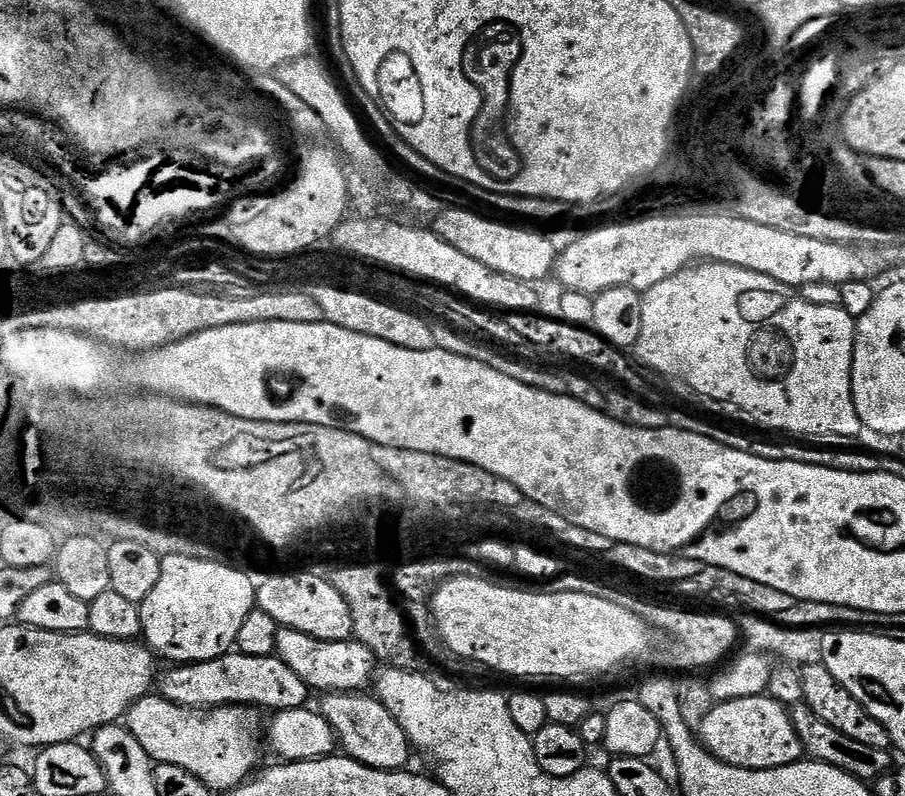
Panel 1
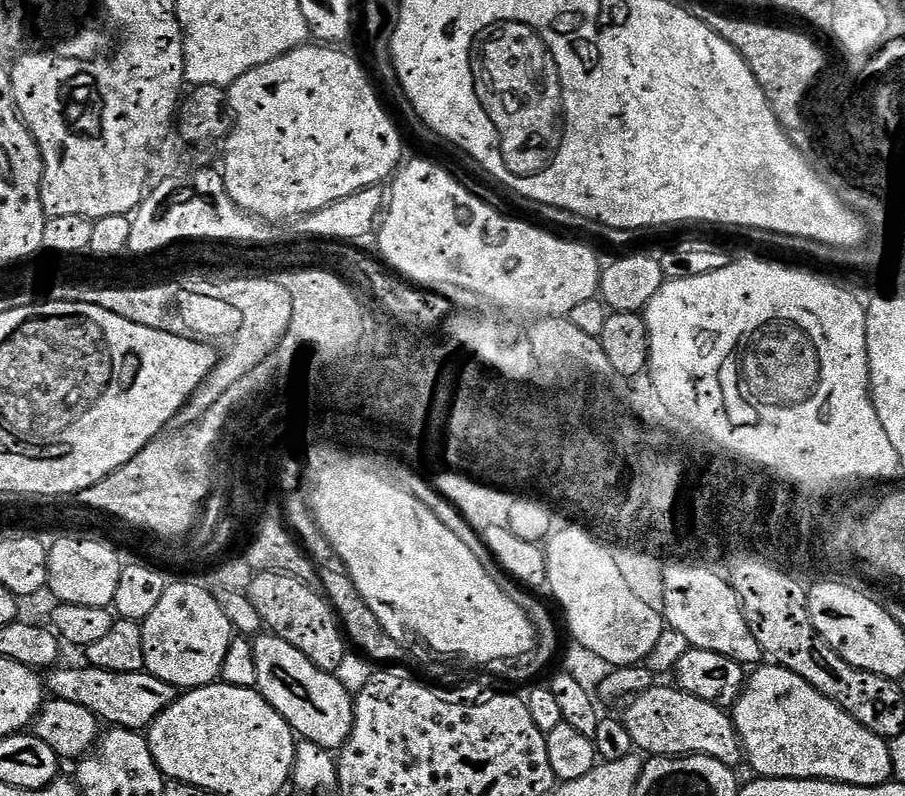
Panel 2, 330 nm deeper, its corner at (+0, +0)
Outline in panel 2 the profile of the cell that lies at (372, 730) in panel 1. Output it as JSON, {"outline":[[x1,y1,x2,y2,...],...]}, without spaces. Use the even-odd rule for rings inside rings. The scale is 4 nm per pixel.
{"outline":[[261,634,252,640,254,662,258,666,256,688,266,703,274,706,300,740,309,740,329,750,339,750,348,741,356,717,354,696,331,672,323,672,302,650,282,638]]}

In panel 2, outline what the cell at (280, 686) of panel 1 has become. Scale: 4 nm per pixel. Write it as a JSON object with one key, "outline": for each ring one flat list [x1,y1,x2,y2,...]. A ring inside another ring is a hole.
{"outline":[[57,666,47,673,46,688,57,700,78,702,95,712,105,725,133,730,146,730,176,701,178,690,162,678,154,678,146,670,134,674,114,674,91,666,64,668]]}

